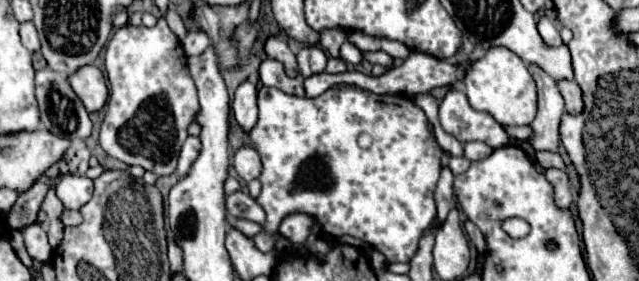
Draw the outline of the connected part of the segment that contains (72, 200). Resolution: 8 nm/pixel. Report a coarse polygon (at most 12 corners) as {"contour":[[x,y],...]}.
{"contour":[[61,177],[55,189],[65,209],[91,199],[93,181]]}

